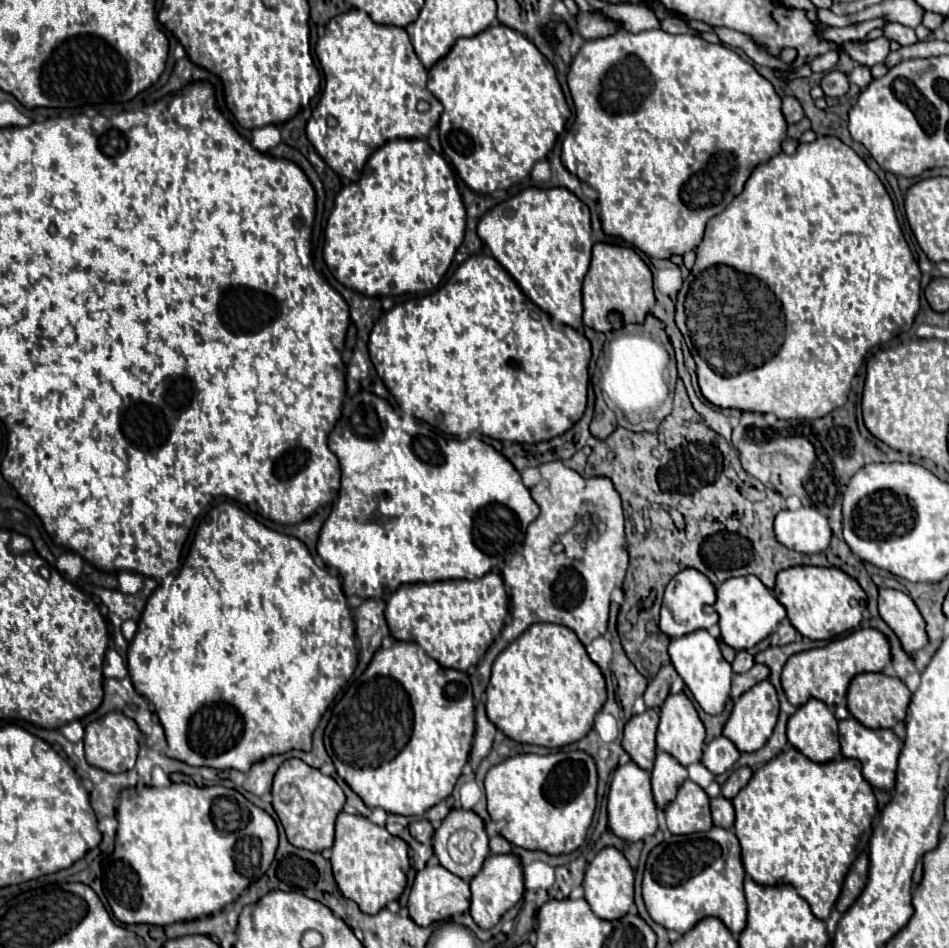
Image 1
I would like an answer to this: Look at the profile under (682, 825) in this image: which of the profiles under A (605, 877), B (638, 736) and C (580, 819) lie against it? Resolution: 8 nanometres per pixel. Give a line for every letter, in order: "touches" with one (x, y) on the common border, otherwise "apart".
A: apart
B: apart
C: apart

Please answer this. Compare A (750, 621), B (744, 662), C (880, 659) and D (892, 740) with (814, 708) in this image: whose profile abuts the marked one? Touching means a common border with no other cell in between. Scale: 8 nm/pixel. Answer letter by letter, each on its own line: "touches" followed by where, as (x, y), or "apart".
A: apart
B: apart
C: touches (817, 699)
D: touches (839, 738)

